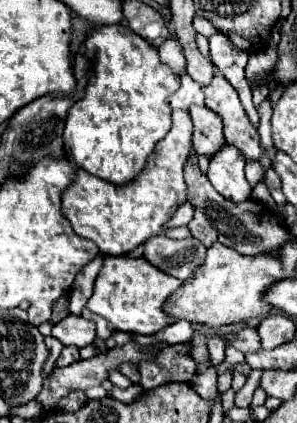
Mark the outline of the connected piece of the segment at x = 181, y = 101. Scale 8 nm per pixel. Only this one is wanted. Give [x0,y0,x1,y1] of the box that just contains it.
[168,74,204,110]

